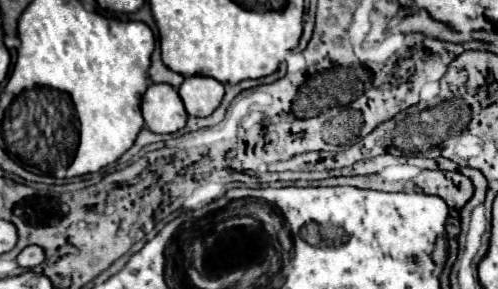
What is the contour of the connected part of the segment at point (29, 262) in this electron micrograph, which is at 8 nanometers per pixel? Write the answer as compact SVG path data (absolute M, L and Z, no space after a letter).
M27 246L21 250L21 254L17 256L17 264L23 268L33 268L37 264L41 264L45 260L43 256L43 248L39 246Z

